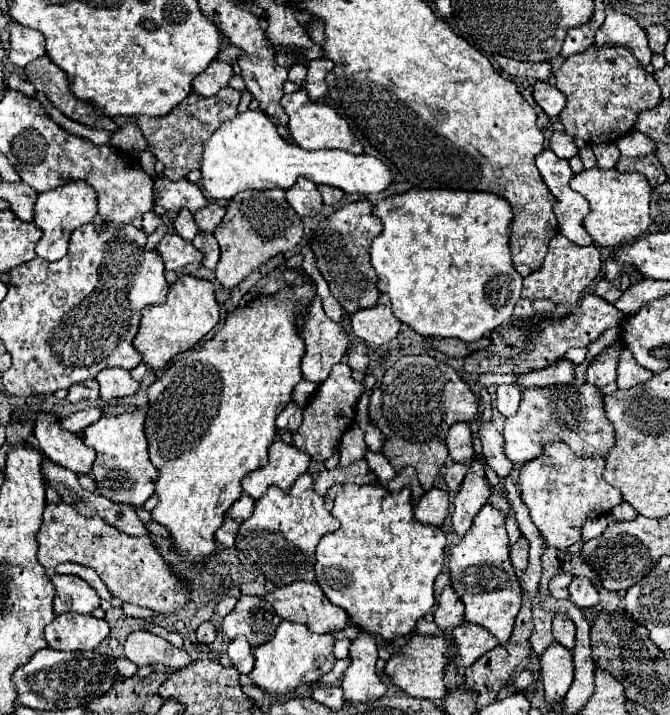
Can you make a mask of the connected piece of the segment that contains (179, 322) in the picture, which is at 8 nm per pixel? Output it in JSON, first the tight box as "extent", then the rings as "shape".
{"extent":[134,274,220,368],"shape":[[[184,274],[180,276],[168,292],[168,300],[162,306],[146,306],[142,310],[140,328],[134,338],[136,350],[142,354],[142,362],[150,368],[164,368],[176,354],[192,348],[200,338],[204,338],[220,320],[218,304],[214,298],[214,286],[208,280]]]}

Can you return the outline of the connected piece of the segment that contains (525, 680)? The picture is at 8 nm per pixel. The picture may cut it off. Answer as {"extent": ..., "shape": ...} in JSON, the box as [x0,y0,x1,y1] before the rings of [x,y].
{"extent":[512,670,536,690],"shape":[[[522,670],[520,674],[516,674],[514,676],[514,680],[512,680],[512,686],[516,688],[516,690],[526,690],[530,684],[534,684],[536,682],[536,674],[532,672],[532,670]]]}

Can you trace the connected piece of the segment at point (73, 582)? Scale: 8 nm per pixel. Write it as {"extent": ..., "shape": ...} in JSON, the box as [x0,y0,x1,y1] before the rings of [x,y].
{"extent":[52,574,100,614],"shape":[[[54,574],[52,582],[56,586],[54,614],[62,614],[68,610],[90,614],[100,606],[100,596],[88,582],[82,582],[82,578],[70,574]]]}

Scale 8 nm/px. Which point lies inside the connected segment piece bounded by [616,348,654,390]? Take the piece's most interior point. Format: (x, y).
(629, 373)

